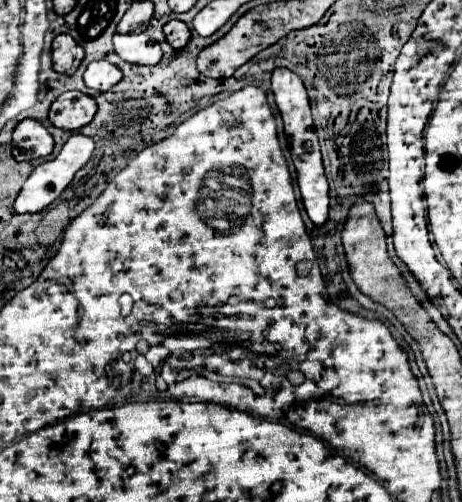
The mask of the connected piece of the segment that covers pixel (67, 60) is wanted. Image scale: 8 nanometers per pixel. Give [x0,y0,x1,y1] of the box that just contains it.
[53,34,83,74]

